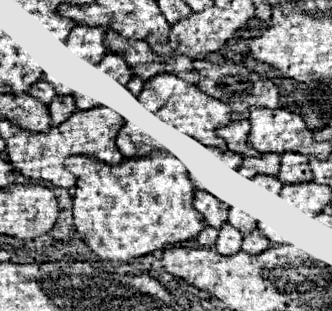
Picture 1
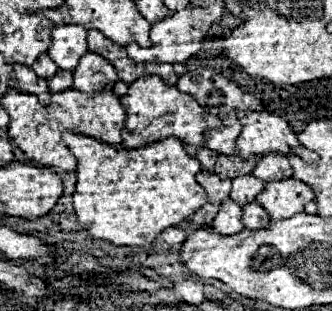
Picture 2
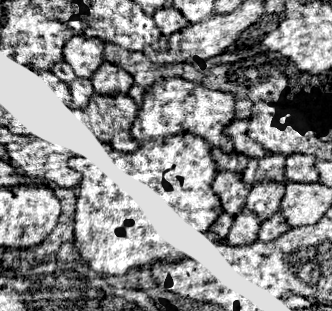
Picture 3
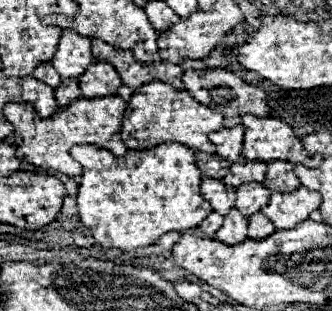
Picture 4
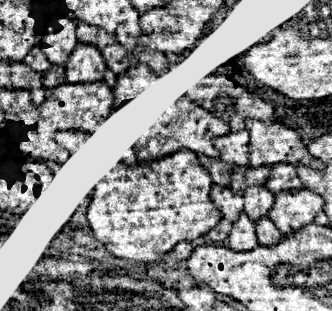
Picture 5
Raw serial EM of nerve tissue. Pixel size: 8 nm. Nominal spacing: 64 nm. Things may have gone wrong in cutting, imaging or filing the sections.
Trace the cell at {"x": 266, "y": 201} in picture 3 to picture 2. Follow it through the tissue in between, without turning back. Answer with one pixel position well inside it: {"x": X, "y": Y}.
{"x": 244, "y": 190}

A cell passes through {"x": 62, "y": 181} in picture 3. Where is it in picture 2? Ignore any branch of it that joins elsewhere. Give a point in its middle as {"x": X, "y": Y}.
{"x": 39, "y": 131}

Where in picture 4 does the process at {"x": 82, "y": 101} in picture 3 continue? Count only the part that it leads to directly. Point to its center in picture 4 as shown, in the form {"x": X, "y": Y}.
{"x": 68, "y": 91}

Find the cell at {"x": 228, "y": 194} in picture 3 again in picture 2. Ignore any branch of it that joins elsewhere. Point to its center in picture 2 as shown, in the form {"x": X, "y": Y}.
{"x": 217, "y": 189}

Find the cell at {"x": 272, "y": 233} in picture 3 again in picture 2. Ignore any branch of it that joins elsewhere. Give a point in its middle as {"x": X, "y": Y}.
{"x": 254, "y": 217}

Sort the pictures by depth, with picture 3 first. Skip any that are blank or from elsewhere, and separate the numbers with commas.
3, 1, 4, 5, 2

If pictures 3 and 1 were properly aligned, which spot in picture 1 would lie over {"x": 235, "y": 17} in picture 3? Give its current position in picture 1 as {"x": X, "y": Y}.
{"x": 235, "y": 17}

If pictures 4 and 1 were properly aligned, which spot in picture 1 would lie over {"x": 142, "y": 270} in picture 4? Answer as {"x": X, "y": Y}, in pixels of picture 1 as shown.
{"x": 134, "y": 280}

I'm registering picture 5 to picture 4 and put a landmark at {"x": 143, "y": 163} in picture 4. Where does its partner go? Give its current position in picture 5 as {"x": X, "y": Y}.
{"x": 156, "y": 177}

